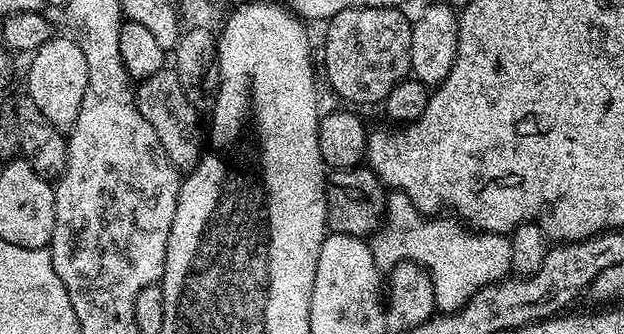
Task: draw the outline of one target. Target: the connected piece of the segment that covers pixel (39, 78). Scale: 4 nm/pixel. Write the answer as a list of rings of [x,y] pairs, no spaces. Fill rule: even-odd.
[[[55,36],[29,59],[30,71],[26,74],[26,90],[29,101],[58,130],[69,132],[76,124],[76,116],[80,116],[80,102],[84,100],[84,88],[88,88],[88,60],[84,60],[84,52],[80,52],[77,41],[73,37]]]

